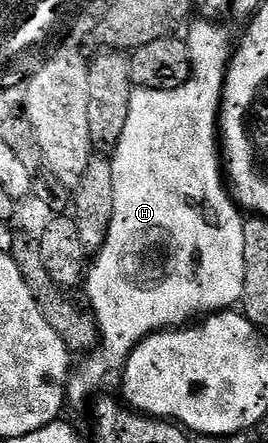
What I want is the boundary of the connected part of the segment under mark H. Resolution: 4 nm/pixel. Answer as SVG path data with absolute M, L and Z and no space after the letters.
M197 19L187 33L191 53L188 83L172 91L141 87L131 95L125 129L109 159L113 173L112 220L104 243L85 271L86 302L95 316L99 337L97 346L84 358L88 359L80 365L79 371L70 372L65 384L65 395L70 402L71 399L75 403L90 400L106 381L107 374L114 367L122 368L132 349L148 335L190 324L196 317L226 311L242 300L245 219L225 186L221 147L217 142L223 85L233 45L228 33L219 26L210 20Z

